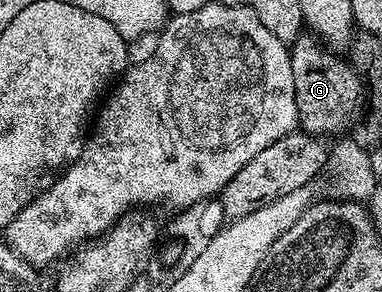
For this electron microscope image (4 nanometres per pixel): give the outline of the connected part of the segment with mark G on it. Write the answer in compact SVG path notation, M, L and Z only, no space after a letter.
M300 34L294 44L289 48L291 65L293 66L293 94L297 102L297 114L299 115L298 127L311 136L328 138L327 136L339 136L348 131L359 119L365 108L365 85L358 72L351 67L346 59L343 60L338 51L332 50L322 43L314 34Z

